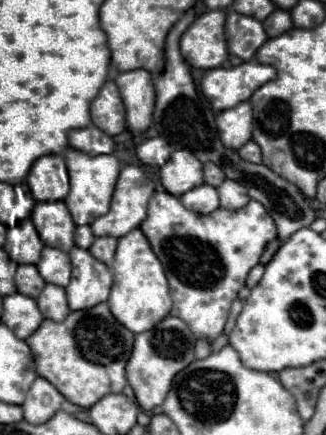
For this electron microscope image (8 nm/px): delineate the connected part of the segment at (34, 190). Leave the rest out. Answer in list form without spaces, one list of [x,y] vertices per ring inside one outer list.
[[[43,155],[39,157],[29,175],[27,185],[35,201],[61,201],[69,191],[69,177],[65,159],[61,155]]]

